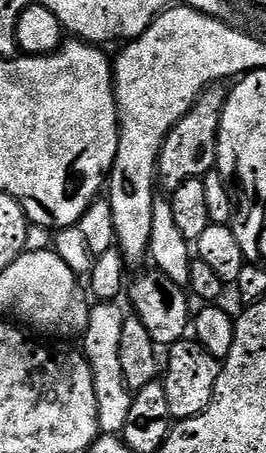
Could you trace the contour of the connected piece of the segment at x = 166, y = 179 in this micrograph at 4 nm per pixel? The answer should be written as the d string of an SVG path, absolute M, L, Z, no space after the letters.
M214 83L197 96L197 102L179 119L179 123L165 137L161 144L159 158L159 185L166 191L178 189L182 181L196 177L204 178L205 174L217 168L217 140L221 112L225 106L227 89L224 84Z

